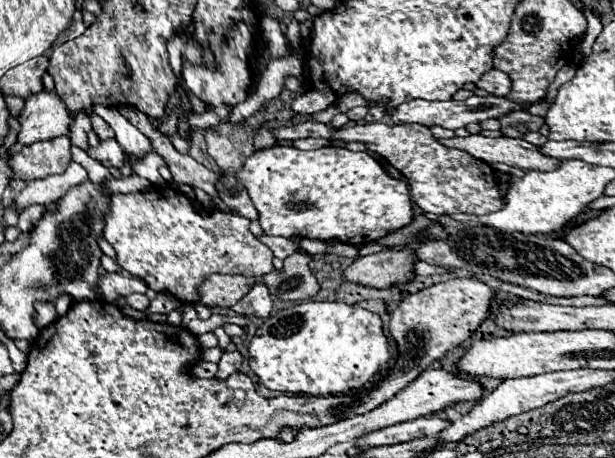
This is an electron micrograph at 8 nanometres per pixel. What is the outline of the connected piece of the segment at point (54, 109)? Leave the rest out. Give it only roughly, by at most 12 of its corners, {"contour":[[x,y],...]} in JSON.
{"contour":[[56,92],[26,100],[18,142],[66,136],[74,116]]}

